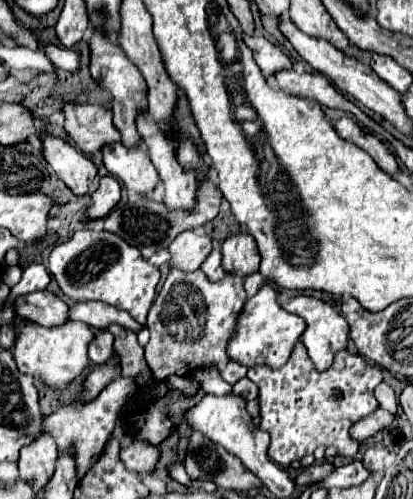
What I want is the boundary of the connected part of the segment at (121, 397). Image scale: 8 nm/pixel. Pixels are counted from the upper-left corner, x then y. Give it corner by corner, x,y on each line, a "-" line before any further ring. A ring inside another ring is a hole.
134,377
112,381
106,389
100,391
100,395
96,399
76,401
72,405
58,409
56,413
52,413
44,419
42,430
54,437
54,441
58,445
58,453
60,453
60,449
68,449
68,445
76,445
76,467
80,469
80,477
100,459
106,437
114,429
114,419
134,391
136,391
136,379

